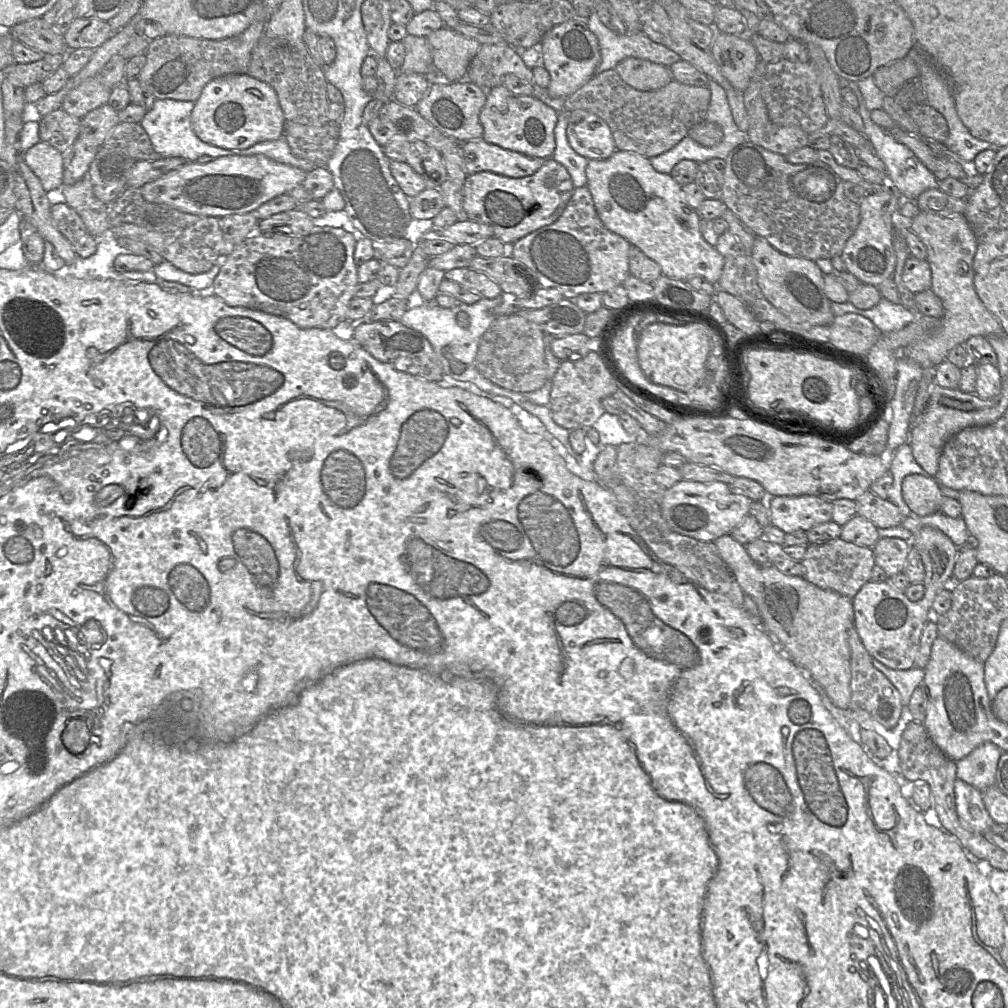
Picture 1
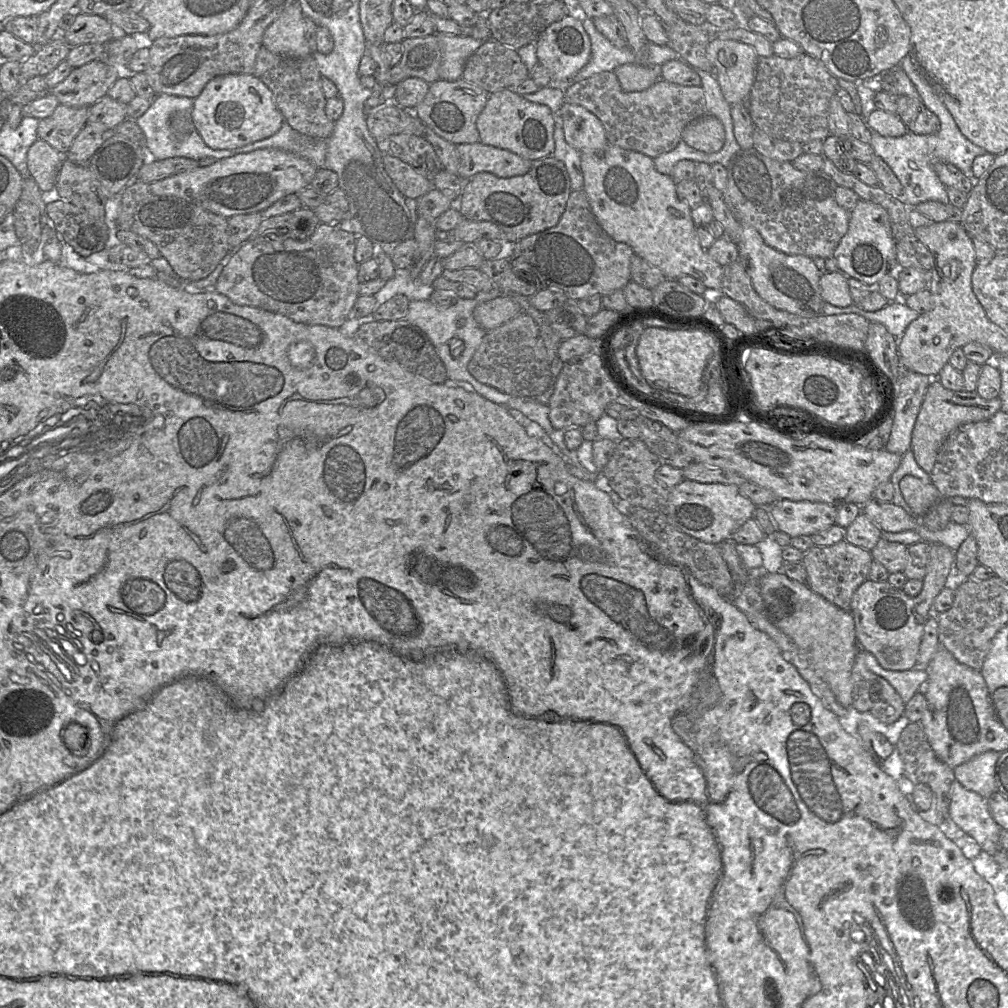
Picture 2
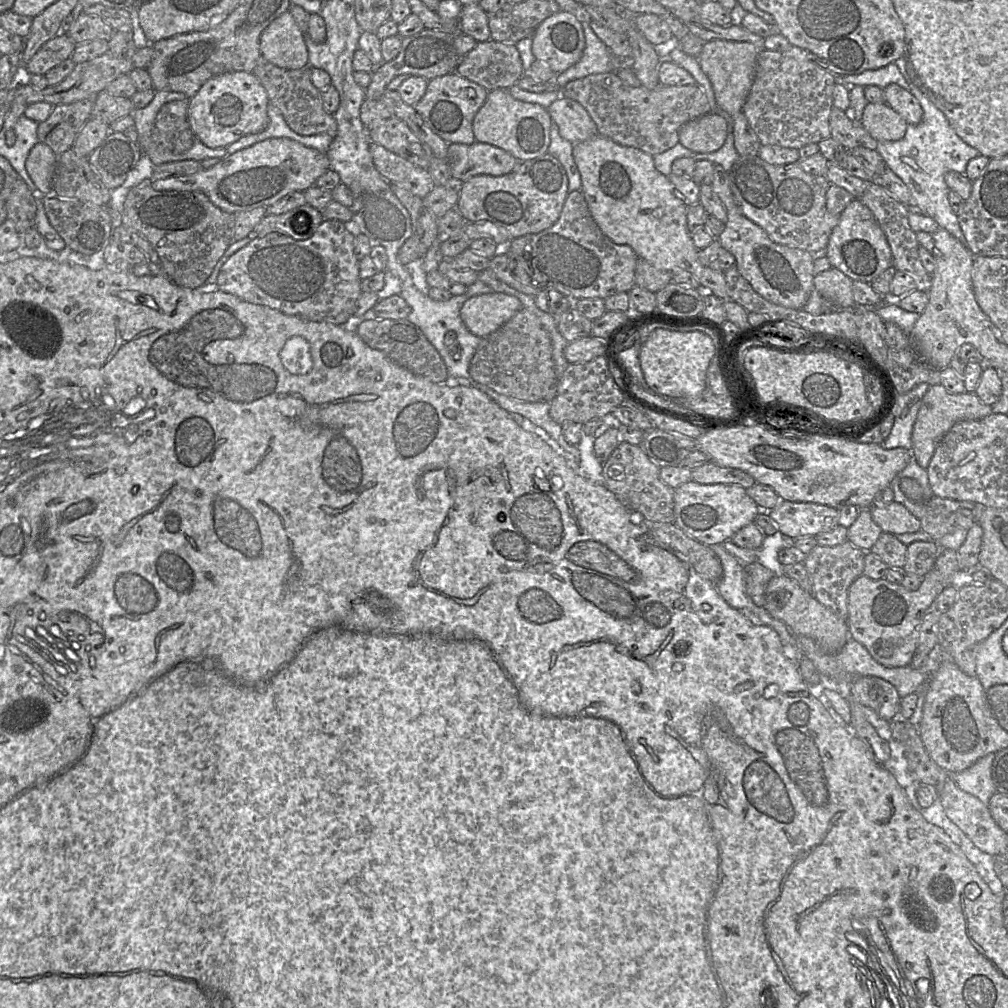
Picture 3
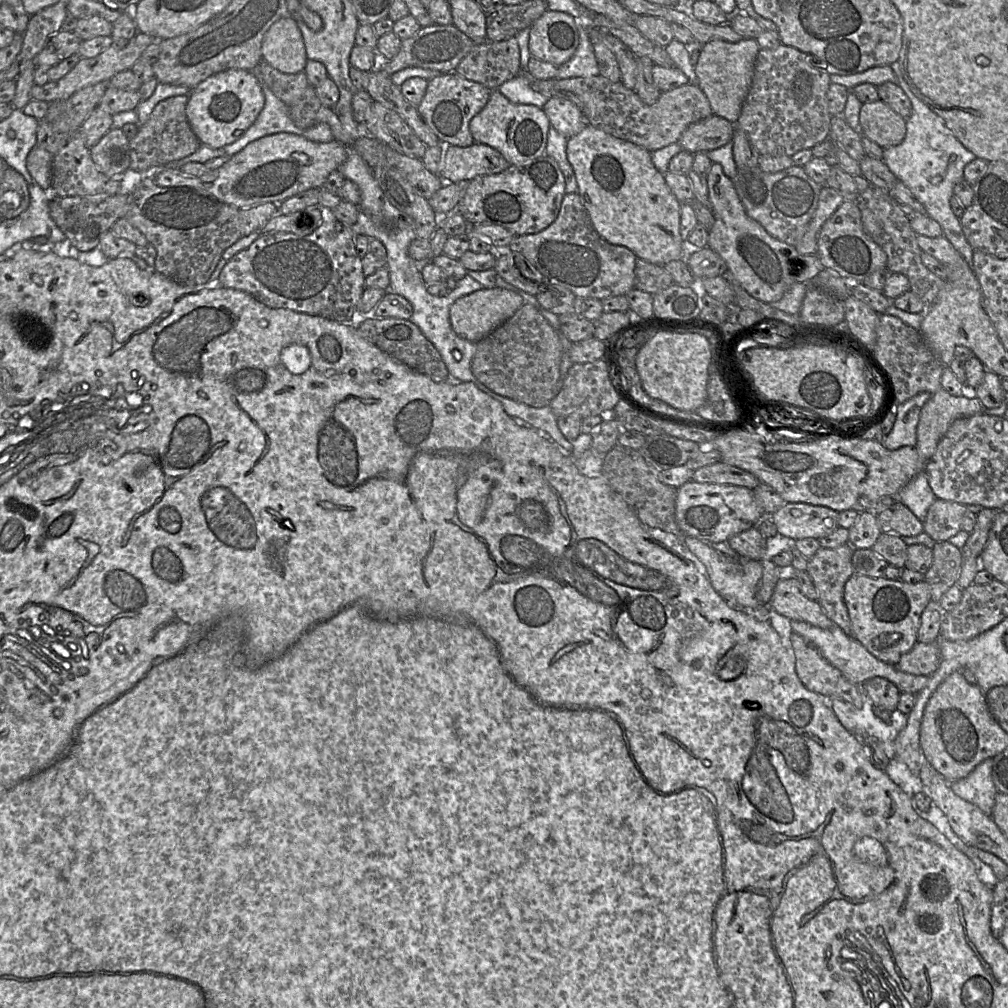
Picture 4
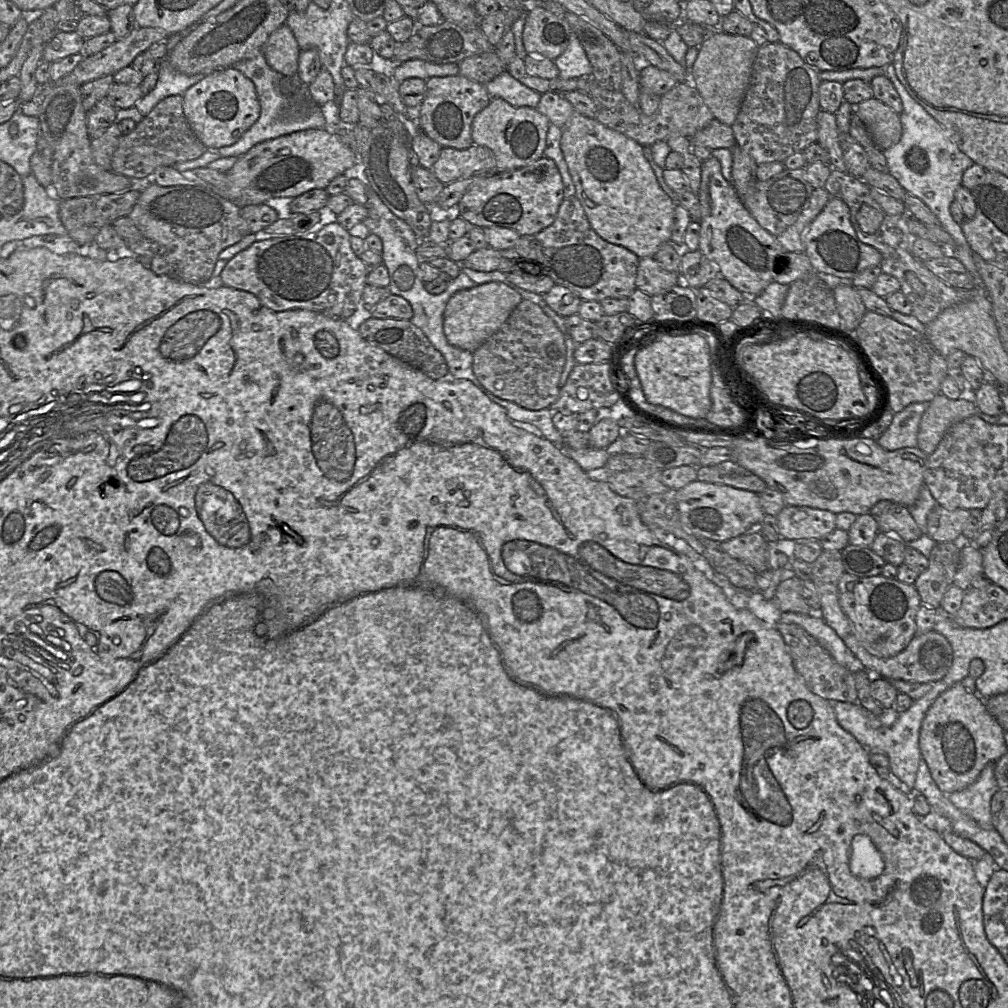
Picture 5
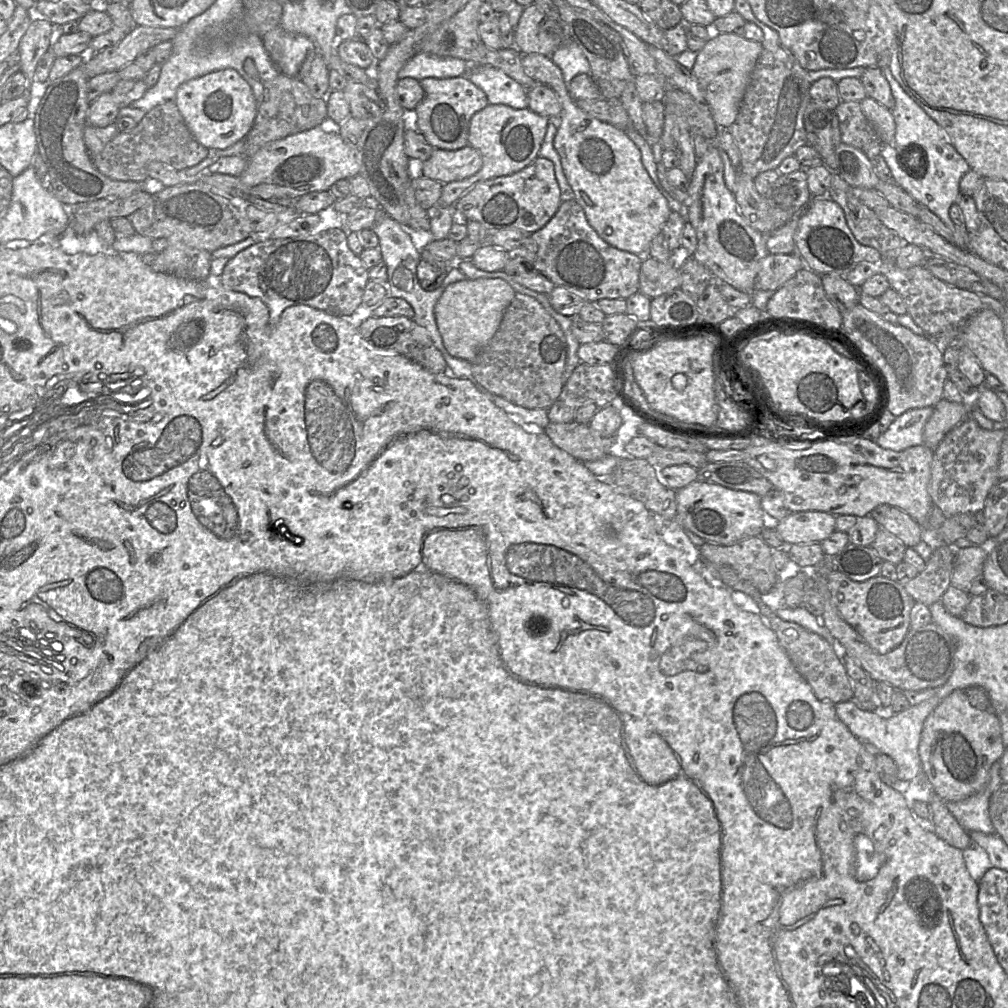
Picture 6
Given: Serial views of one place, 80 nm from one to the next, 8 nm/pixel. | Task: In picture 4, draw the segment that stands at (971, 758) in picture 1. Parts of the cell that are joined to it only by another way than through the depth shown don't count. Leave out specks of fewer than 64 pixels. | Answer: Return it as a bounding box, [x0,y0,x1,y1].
[951,758,998,816]

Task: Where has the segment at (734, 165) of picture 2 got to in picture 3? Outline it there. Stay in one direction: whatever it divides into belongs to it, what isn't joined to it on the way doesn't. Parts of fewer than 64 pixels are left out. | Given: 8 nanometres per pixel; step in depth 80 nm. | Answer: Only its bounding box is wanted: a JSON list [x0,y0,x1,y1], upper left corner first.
[728,155,839,253]

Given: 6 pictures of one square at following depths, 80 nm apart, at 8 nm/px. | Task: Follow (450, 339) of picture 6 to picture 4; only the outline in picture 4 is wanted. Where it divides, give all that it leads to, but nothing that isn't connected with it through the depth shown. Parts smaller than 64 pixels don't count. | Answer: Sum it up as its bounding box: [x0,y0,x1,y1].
[449,288,524,343]

